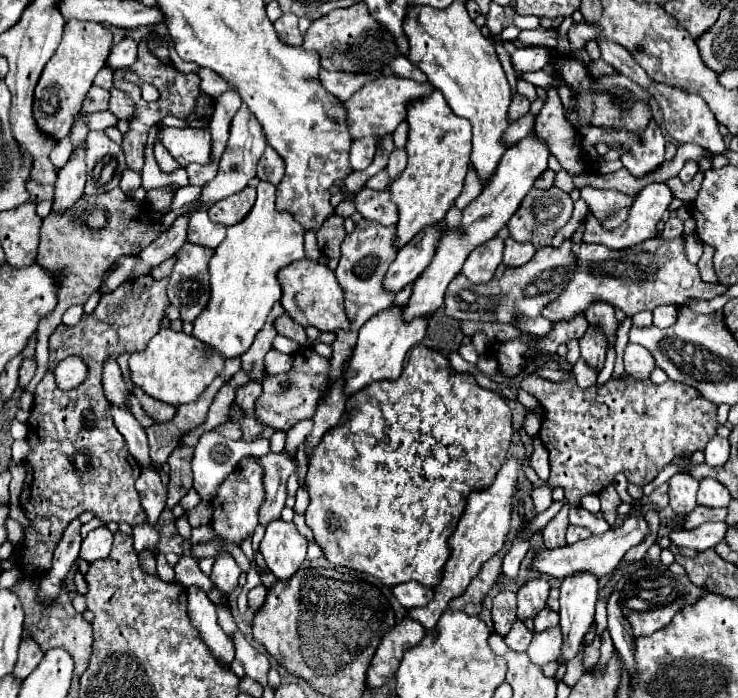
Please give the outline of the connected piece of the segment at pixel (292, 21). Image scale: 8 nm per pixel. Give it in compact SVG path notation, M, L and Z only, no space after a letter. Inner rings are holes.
M282 13L282 17L274 23L278 37L288 45L302 45L302 33L298 29L298 17L290 13Z

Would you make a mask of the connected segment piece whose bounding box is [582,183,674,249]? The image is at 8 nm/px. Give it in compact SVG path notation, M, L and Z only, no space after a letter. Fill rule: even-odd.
M650 183L646 185L640 195L634 199L632 207L630 207L630 213L628 213L628 219L616 227L616 229L604 229L593 214L589 214L586 217L586 229L584 229L584 241L586 243L602 243L610 249L626 249L626 247L632 247L636 243L642 243L646 239L652 239L656 235L656 223L662 219L662 215L668 211L670 203L674 201L674 193L672 189L666 185L666 183Z

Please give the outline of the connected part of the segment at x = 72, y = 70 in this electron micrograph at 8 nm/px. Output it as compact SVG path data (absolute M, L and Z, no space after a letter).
M70 19L64 25L62 41L56 53L46 63L34 95L34 117L38 127L56 141L64 139L72 129L72 117L80 111L88 89L94 83L96 73L106 65L106 57L112 47L112 31L102 23Z

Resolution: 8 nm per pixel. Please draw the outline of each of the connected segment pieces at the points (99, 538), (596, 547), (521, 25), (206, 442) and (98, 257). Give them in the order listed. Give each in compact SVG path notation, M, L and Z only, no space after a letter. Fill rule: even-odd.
M106 525L94 529L88 533L88 537L82 541L82 549L80 549L80 559L94 563L94 561L102 561L110 557L112 551L112 533L108 531Z
M628 515L620 527L610 527L610 531L606 531L602 535L592 535L584 541L578 541L574 545L566 545L560 549L538 551L538 555L534 557L534 563L530 567L540 573L548 573L552 577L558 577L558 579L564 579L566 575L572 575L578 571L590 571L596 577L602 577L606 573L610 573L632 547L640 545L646 539L648 531L650 531L648 523L642 515Z
M516 14L513 24L516 25L520 30L524 29L536 29L541 27L540 19L536 16L522 16Z
M212 431L204 433L198 441L198 445L194 447L194 457L192 457L192 471L194 471L194 489L200 493L202 499L214 499L214 491L218 489L218 483L222 479L226 479L234 467L238 465L238 459L246 457L246 455L254 455L254 457L262 457L266 453L270 453L270 439L258 439L254 443L244 443L244 441L230 441L224 439Z
M120 187L108 191L108 193L102 193L102 195L82 195L70 209L66 209L64 213L50 213L44 223L42 223L42 229L40 229L40 247L38 247L38 265L46 267L48 271L54 269L54 273L60 273L60 281L62 281L62 289L58 291L58 307L56 311L52 311L52 315L46 315L46 319L42 319L42 323L38 325L38 335L36 335L36 363L38 363L38 369L36 369L36 375L34 379L28 383L28 387L24 391L28 393L34 393L36 385L42 381L42 377L46 375L48 371L48 341L50 341L50 335L56 331L56 327L62 323L62 315L68 307L72 305L84 305L86 299L100 289L100 283L102 283L102 277L104 273L122 257L122 255L134 255L134 253L140 253L152 239L156 239L156 235L152 233L152 221L148 219L148 213L146 213L148 207L136 207L134 199L130 195L126 195Z

